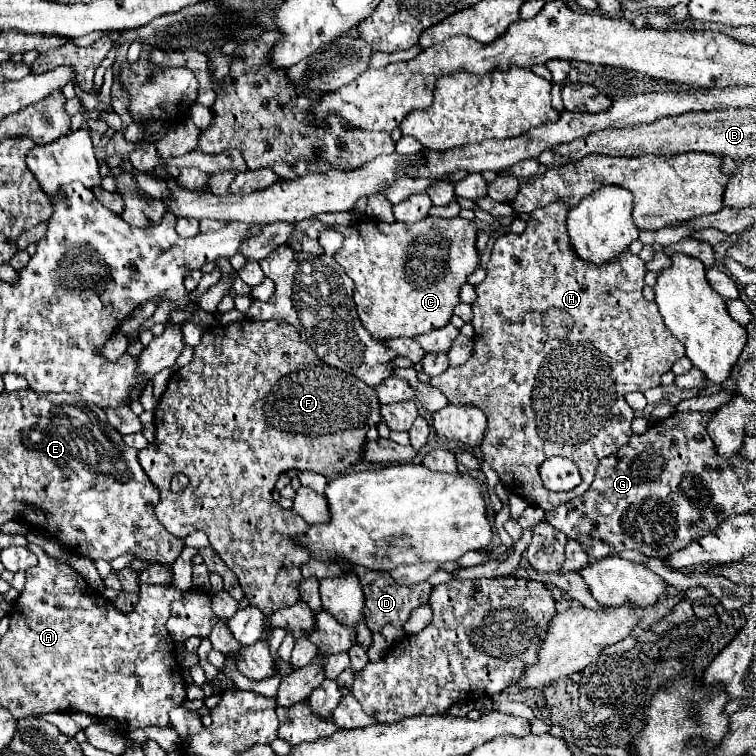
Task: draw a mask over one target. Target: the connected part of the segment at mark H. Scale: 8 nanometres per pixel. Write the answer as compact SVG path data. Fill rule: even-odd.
M550 204L546 208L538 208L538 212L530 214L530 222L528 222L524 234L518 236L518 234L506 232L494 242L492 256L490 256L488 266L486 266L486 278L480 284L474 286L478 298L472 304L474 318L470 322L472 328L474 328L472 358L466 364L462 364L462 366L448 368L440 376L430 378L430 384L434 388L442 390L452 404L474 406L474 408L480 408L486 414L488 428L486 428L486 436L484 436L484 442L482 442L482 456L484 456L484 460L498 472L500 482L508 490L512 490L512 494L522 496L526 502L530 502L532 506L542 508L544 512L550 512L550 508L556 508L558 504L564 504L570 498L582 496L590 488L590 484L594 480L594 472L596 472L598 460L602 460L604 456L614 454L618 448L622 448L630 440L630 436L632 436L632 426L630 424L634 420L634 410L626 404L624 394L634 392L634 390L644 392L648 388L660 386L662 384L660 376L664 372L668 372L678 358L684 356L682 342L678 342L676 336L666 332L666 326L662 324L660 312L656 308L656 302L646 302L644 296L642 296L644 276L646 276L646 262L638 254L626 252L626 256L622 256L622 260L618 260L618 264L610 264L610 268L594 268L592 264L582 264L578 260L578 256L574 256L574 252L570 252L570 238L566 236L566 214L568 214L568 210L570 208L562 208L562 204ZM550 456L562 456L562 458L574 460L576 466L580 468L580 474L582 474L580 486L576 486L570 492L550 492L550 490L546 490L542 486L542 480L540 480L540 474L538 474L538 466L544 460L548 460Z

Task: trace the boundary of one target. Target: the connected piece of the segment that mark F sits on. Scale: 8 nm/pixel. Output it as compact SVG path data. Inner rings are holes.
M242 320L242 322L236 322L236 324L228 324L228 326L218 324L218 326L209 327L202 335L200 344L194 348L193 359L188 366L176 370L170 376L168 386L166 386L164 394L160 396L158 406L154 410L156 442L150 444L150 448L144 448L142 452L138 452L138 458L140 458L140 464L142 464L144 472L148 474L150 482L160 492L160 502L156 504L154 514L158 516L158 522L176 538L186 538L194 530L204 530L206 532L206 536L210 540L210 546L218 552L218 556L224 560L224 564L236 574L242 590L246 592L246 598L248 598L250 606L256 606L264 614L266 630L260 636L260 640L268 642L268 638L270 638L270 616L276 610L286 608L286 606L294 606L300 600L300 592L298 592L298 586L300 586L300 580L302 580L300 566L310 560L310 556L306 556L306 552L302 552L302 548L298 548L294 544L294 540L292 540L294 536L300 536L302 532L306 532L308 524L294 510L280 508L280 504L274 502L274 498L272 498L272 490L274 490L274 484L276 484L278 476L282 472L288 472L288 470L312 470L312 472L318 472L318 474L322 474L326 478L342 474L350 466L362 462L362 446L366 444L366 432L368 432L368 428L378 426L380 420L382 420L382 416L380 416L380 402L378 402L376 390L372 386L364 384L362 380L358 380L356 376L324 364L316 356L316 352L306 342L302 342L302 338L296 332L296 328L292 324L288 324L288 322L278 322L278 320L262 320L262 322ZM176 474L188 476L188 486L182 492L172 492L170 490L170 480Z

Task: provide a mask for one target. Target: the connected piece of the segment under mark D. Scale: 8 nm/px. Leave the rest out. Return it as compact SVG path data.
M356 566L352 570L360 578L360 584L362 584L365 598L364 616L366 616L366 624L370 630L382 630L386 624L402 628L404 622L408 622L410 612L414 608L426 604L426 600L430 598L430 592L432 592L430 582L422 582L422 584L414 584L414 586L402 586L402 584L394 582L394 578L388 572L374 572L374 570L356 568Z

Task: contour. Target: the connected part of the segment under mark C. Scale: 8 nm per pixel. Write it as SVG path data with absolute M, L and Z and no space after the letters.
M364 218L338 232L344 236L344 246L334 254L334 260L354 280L354 302L362 326L374 340L390 340L398 336L414 338L430 330L442 328L450 322L452 310L460 304L460 286L466 276L480 264L476 250L476 222L464 218L422 218L418 222L394 222L384 224L374 218Z

